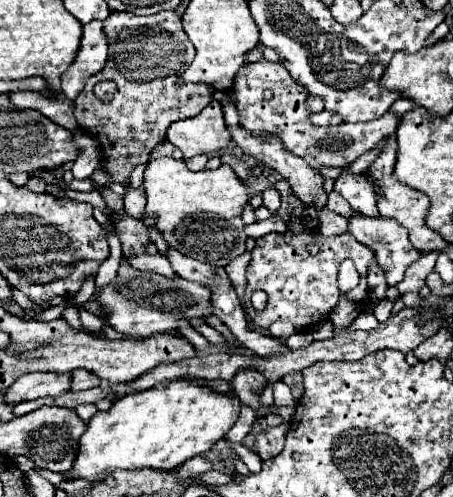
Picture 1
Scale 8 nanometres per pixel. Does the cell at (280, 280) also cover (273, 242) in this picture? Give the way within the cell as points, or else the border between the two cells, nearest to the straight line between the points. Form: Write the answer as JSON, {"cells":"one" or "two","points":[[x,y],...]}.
{"cells":"one","points":[[281,276],[271,253]]}

